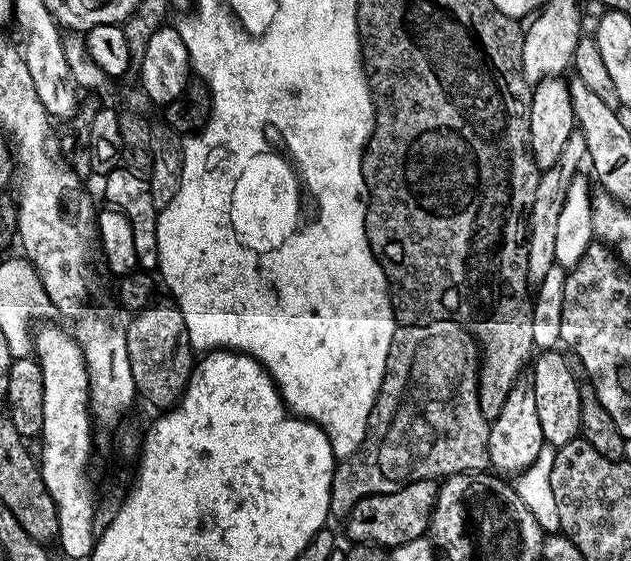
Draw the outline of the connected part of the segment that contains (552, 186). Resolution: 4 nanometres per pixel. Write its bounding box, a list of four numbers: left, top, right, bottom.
[527,131,587,283]

